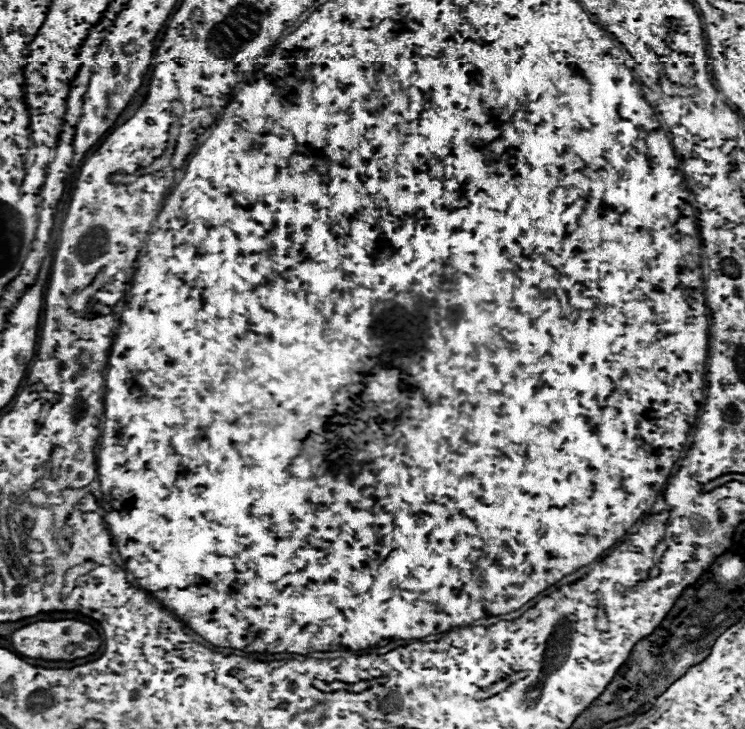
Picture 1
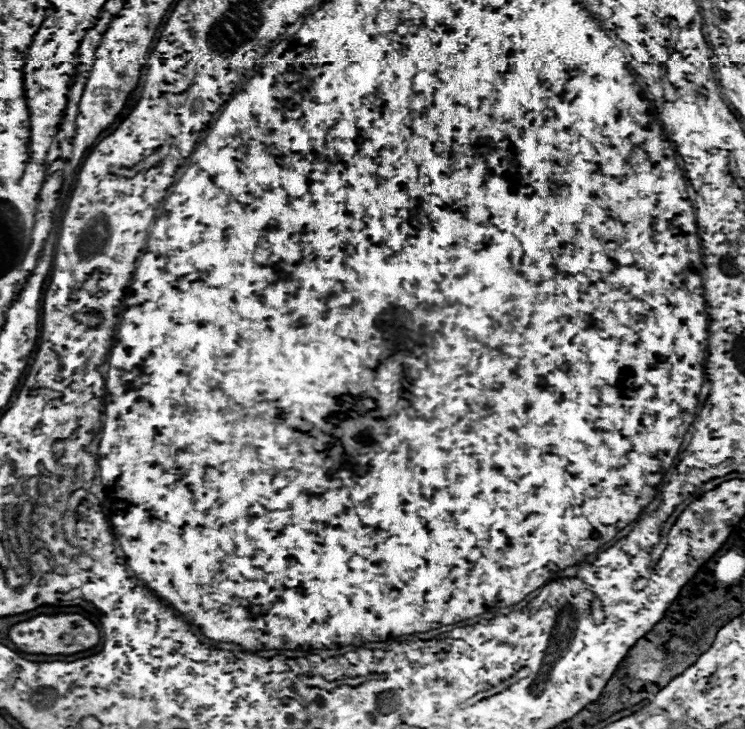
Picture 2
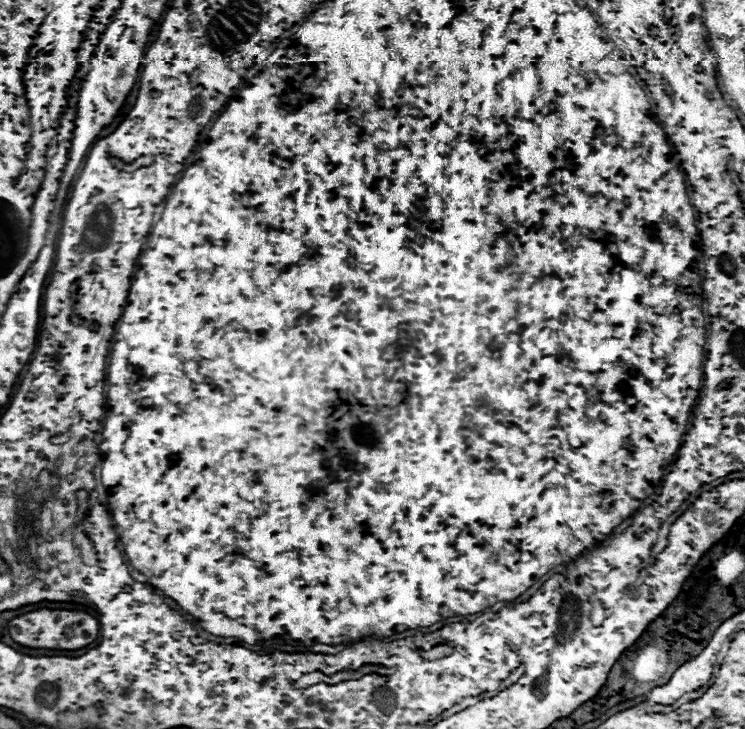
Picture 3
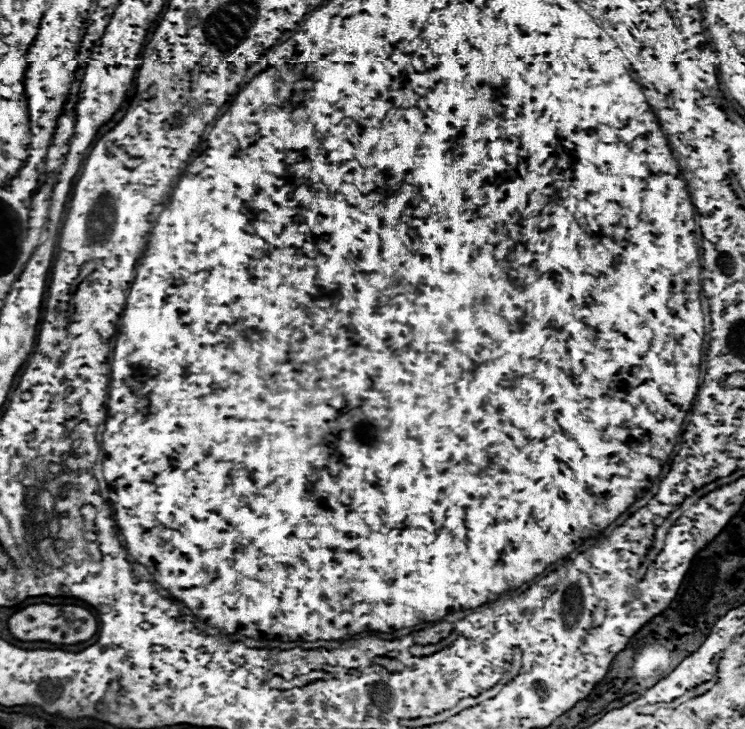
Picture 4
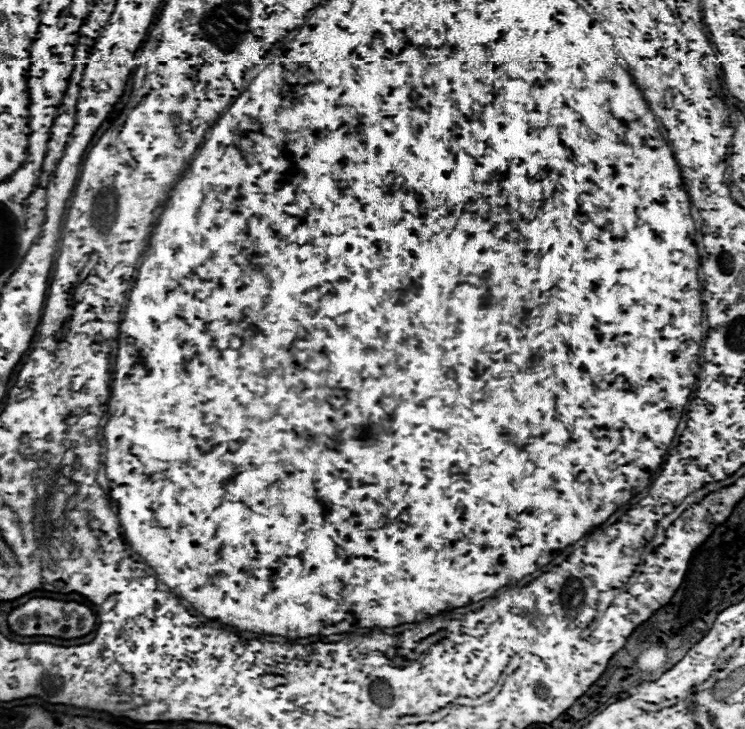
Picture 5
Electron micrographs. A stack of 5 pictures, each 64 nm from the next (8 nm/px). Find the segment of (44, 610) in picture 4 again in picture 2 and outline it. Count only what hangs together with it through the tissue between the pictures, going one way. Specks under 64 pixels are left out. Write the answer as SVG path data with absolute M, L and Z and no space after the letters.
M38 614L14 624L8 632L10 640L28 654L76 654L98 644L100 632L94 622L82 614Z

